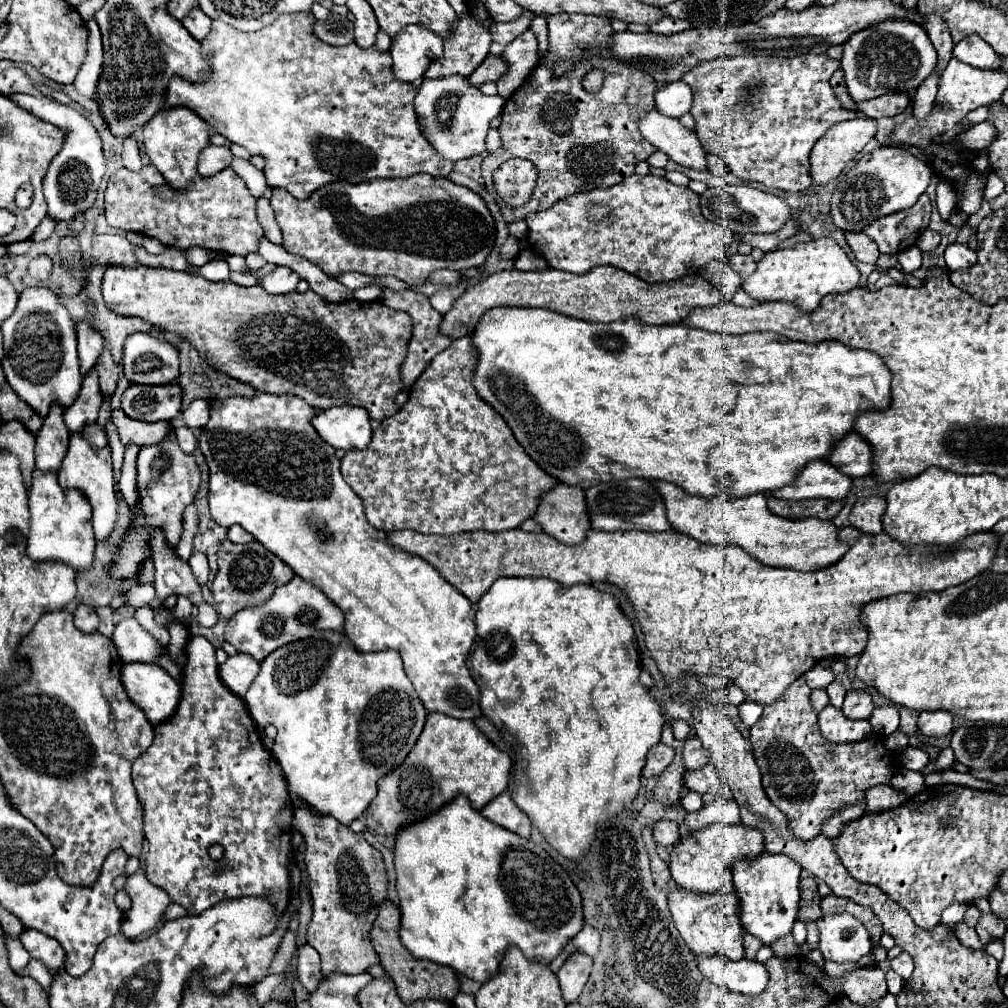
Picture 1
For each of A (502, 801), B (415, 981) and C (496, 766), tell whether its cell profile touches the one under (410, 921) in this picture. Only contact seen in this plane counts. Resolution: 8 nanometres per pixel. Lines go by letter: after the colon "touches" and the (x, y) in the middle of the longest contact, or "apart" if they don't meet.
A: touches (503, 826)
B: touches (413, 954)
C: touches (440, 808)

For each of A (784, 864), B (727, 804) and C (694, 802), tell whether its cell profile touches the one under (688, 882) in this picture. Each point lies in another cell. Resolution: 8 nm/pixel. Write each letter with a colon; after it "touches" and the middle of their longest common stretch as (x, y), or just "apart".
A: touches (738, 860)
B: touches (715, 822)
C: apart

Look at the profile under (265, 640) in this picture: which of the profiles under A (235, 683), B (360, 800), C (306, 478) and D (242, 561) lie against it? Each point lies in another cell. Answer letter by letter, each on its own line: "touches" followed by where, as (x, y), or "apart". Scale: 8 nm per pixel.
A: touches (249, 654)
B: touches (299, 639)
C: touches (326, 595)
D: touches (263, 601)

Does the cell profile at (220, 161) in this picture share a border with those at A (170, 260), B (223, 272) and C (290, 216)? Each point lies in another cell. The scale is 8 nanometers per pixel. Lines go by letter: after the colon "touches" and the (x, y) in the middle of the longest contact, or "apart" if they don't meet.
A: apart
B: apart
C: apart

